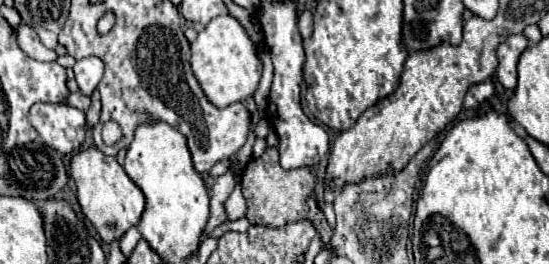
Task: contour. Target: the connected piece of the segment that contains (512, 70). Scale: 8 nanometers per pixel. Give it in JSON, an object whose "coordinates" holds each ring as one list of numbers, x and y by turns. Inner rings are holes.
{"coordinates":[[522,34,510,36,506,42,502,42,498,46,498,82,508,88,514,90,516,88,516,66,518,66,518,58,520,54,526,50,528,40]]}

